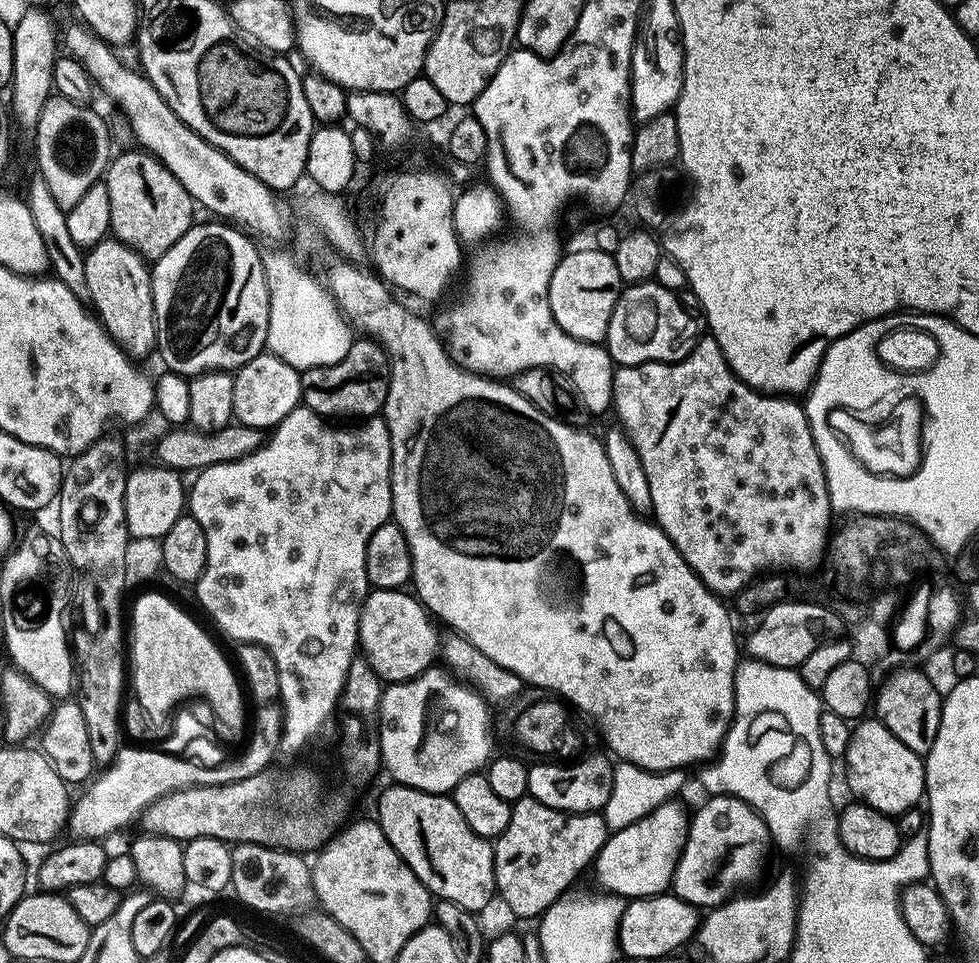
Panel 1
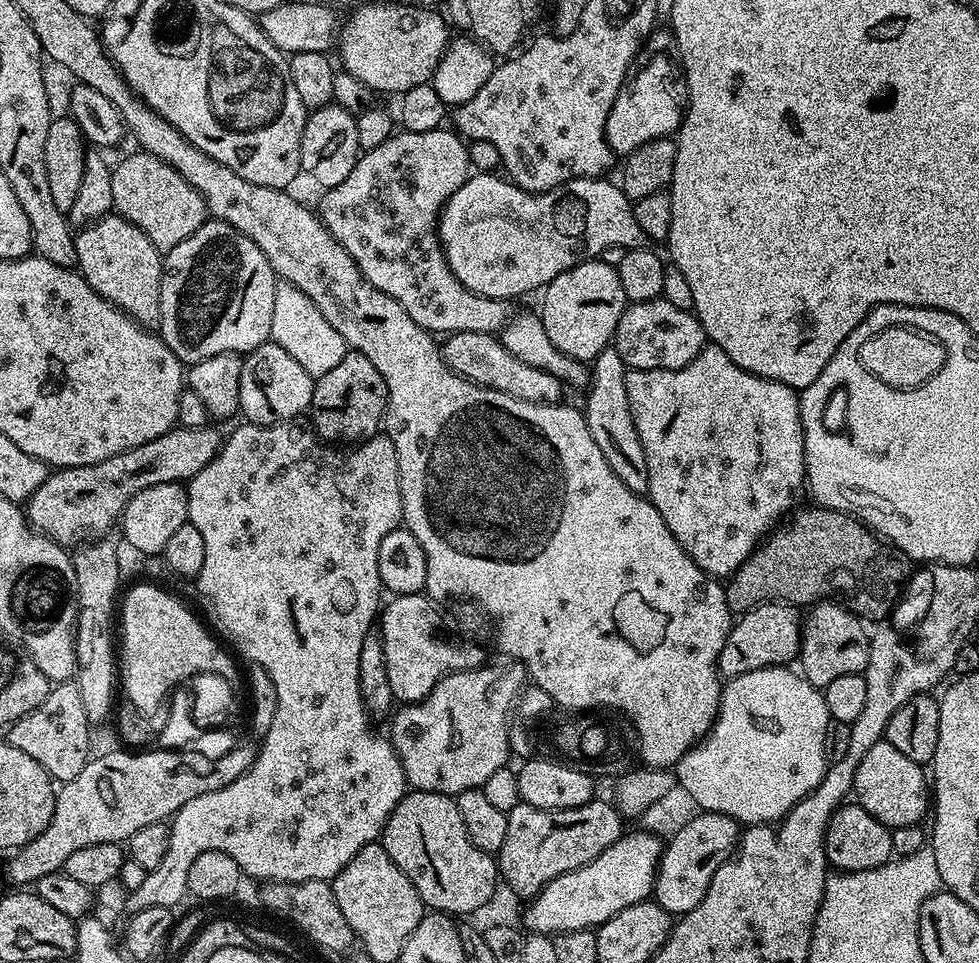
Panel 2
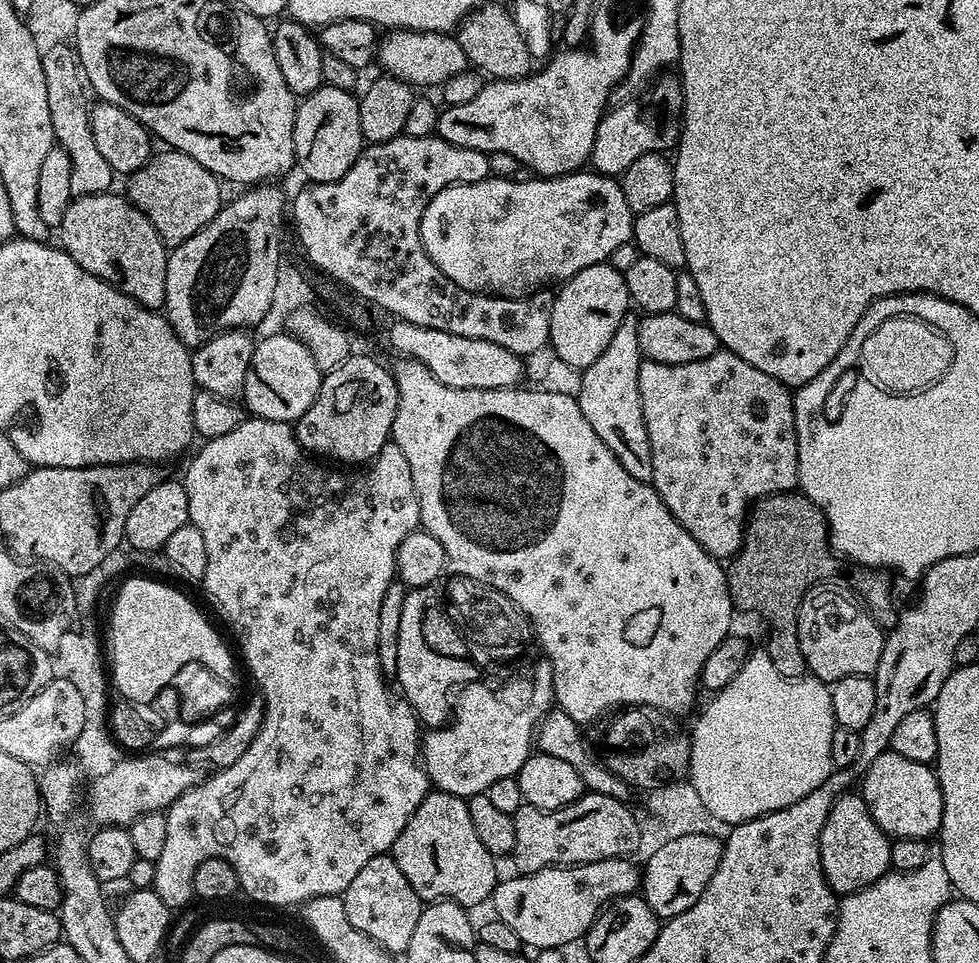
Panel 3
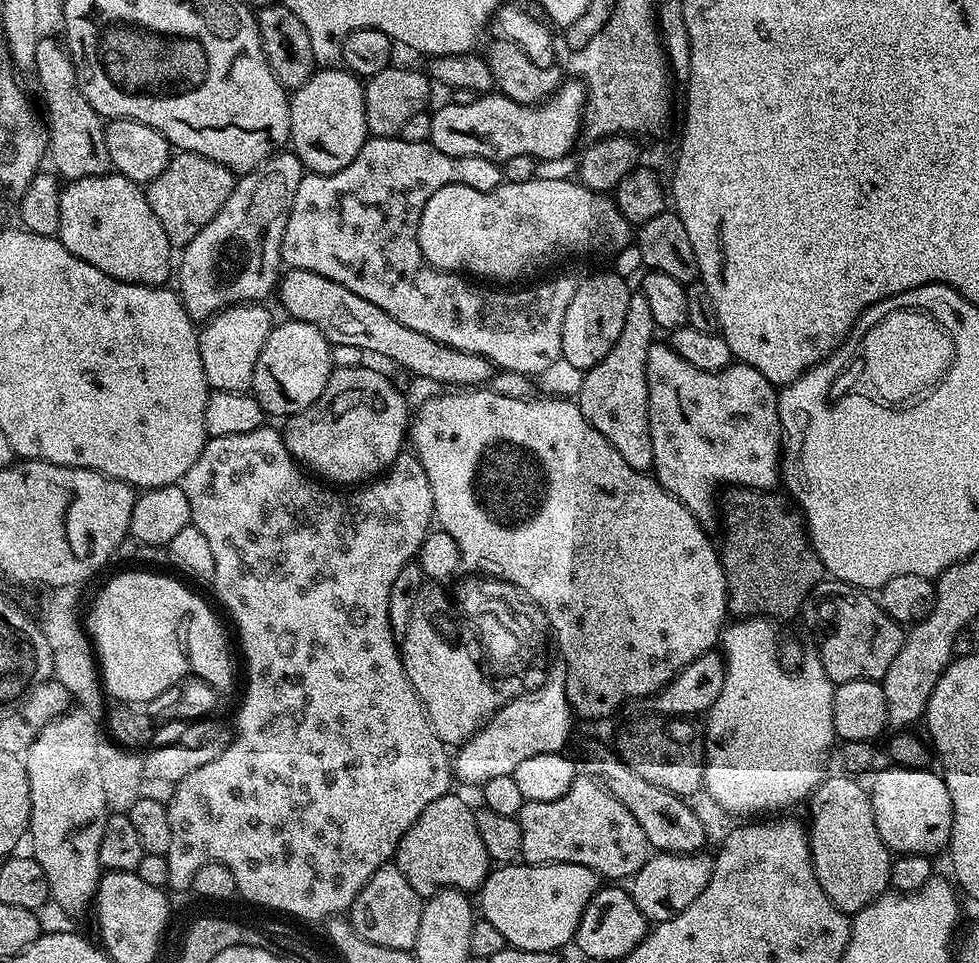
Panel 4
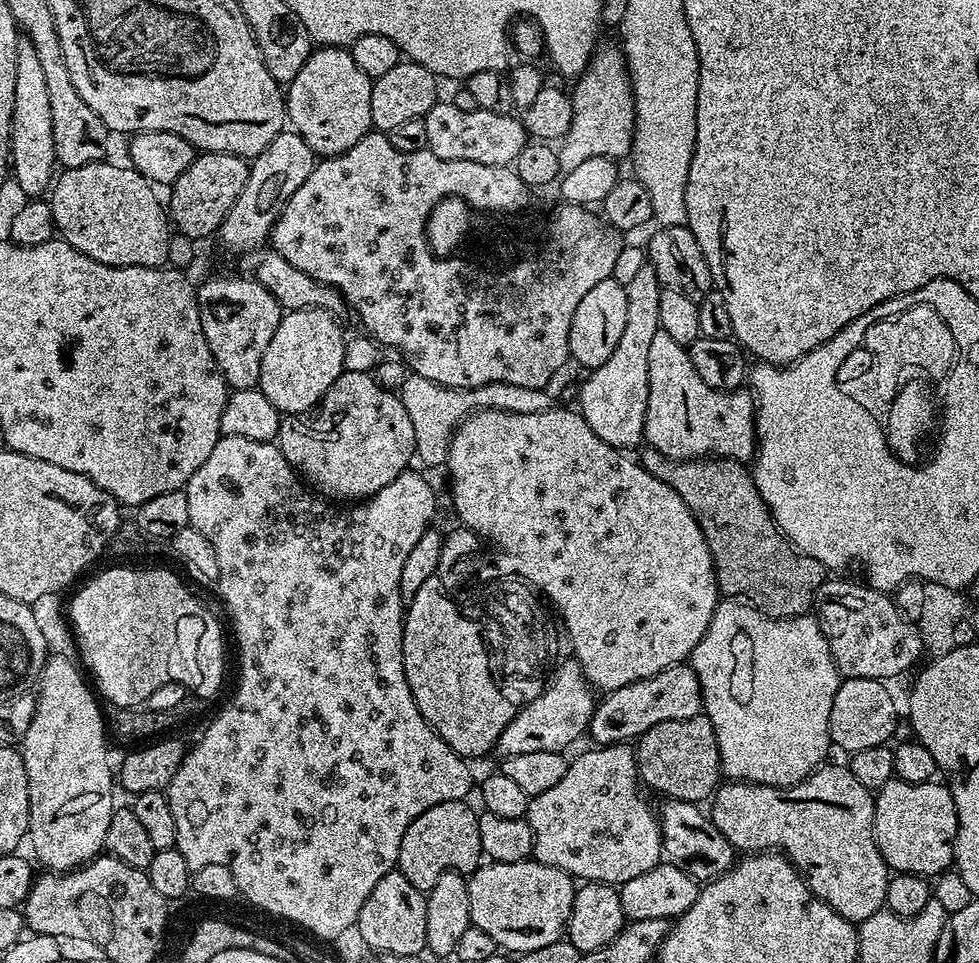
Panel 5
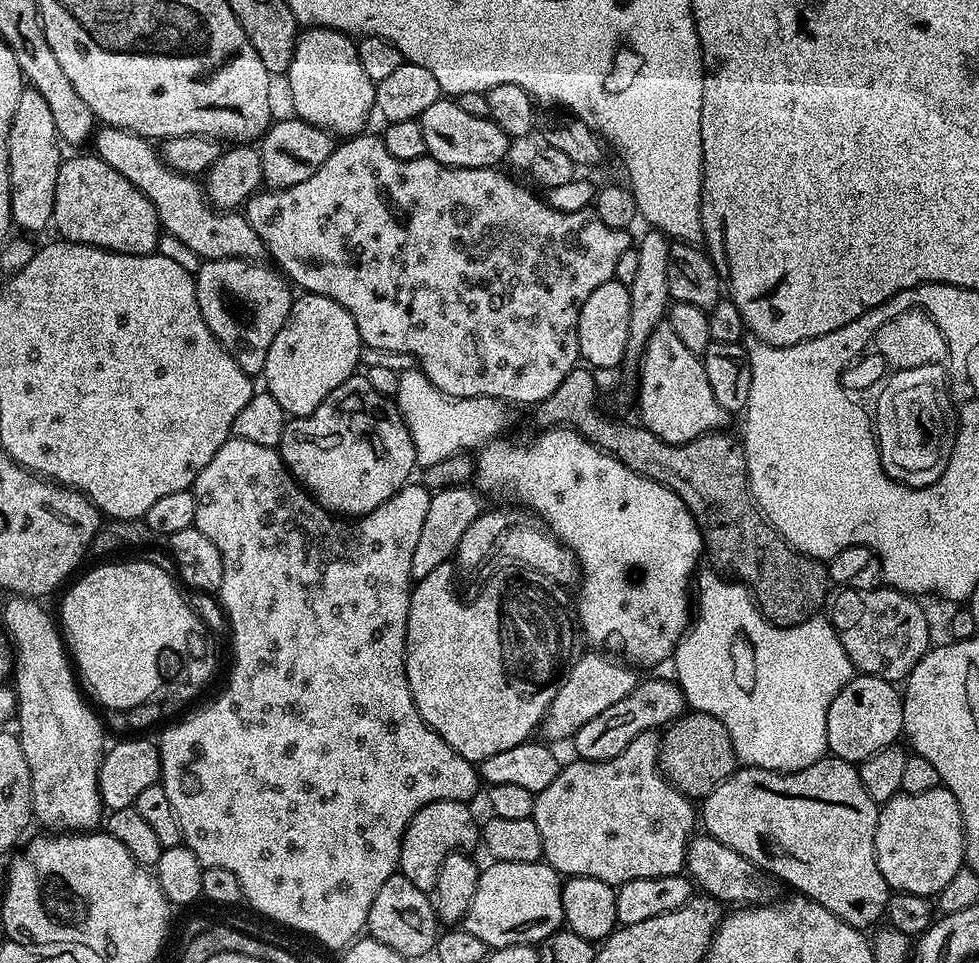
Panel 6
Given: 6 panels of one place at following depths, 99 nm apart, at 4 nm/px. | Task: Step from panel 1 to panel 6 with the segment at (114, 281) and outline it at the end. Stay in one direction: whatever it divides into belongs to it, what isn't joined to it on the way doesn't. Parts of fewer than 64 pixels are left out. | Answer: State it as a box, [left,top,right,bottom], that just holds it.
[52,154,162,256]

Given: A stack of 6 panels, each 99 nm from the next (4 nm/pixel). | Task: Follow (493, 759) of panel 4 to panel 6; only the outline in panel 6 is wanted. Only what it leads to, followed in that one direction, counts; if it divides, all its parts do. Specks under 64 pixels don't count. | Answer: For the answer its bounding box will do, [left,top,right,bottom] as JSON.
[542,651,638,741]

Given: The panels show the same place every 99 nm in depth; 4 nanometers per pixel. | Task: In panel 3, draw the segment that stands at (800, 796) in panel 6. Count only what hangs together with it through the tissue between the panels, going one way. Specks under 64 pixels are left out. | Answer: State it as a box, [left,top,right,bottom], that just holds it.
[820,794,892,898]

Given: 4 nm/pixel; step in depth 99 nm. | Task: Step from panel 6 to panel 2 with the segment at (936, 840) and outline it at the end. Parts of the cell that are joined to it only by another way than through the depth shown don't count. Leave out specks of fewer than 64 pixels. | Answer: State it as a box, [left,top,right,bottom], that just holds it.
[852,739,930,830]

